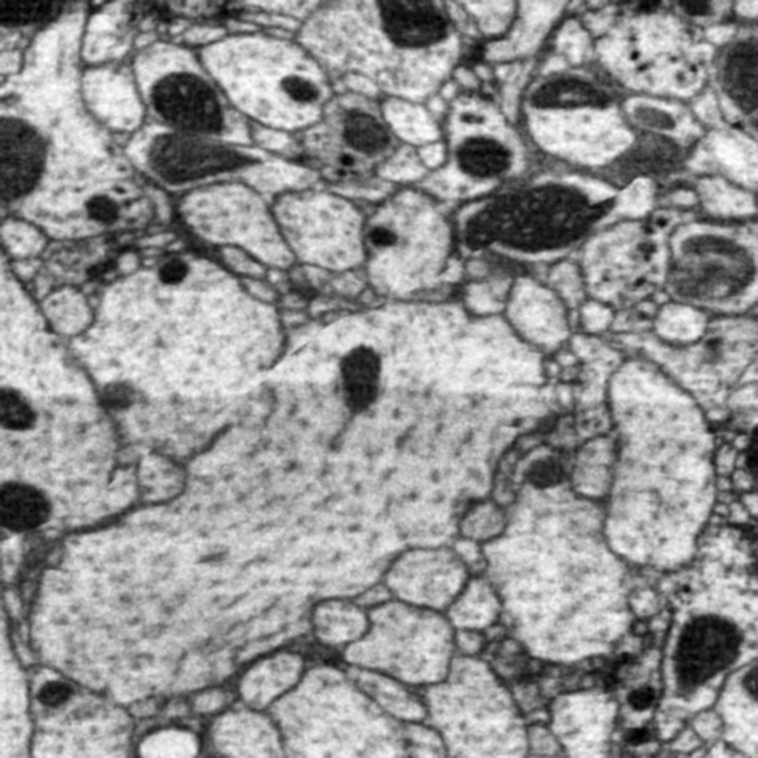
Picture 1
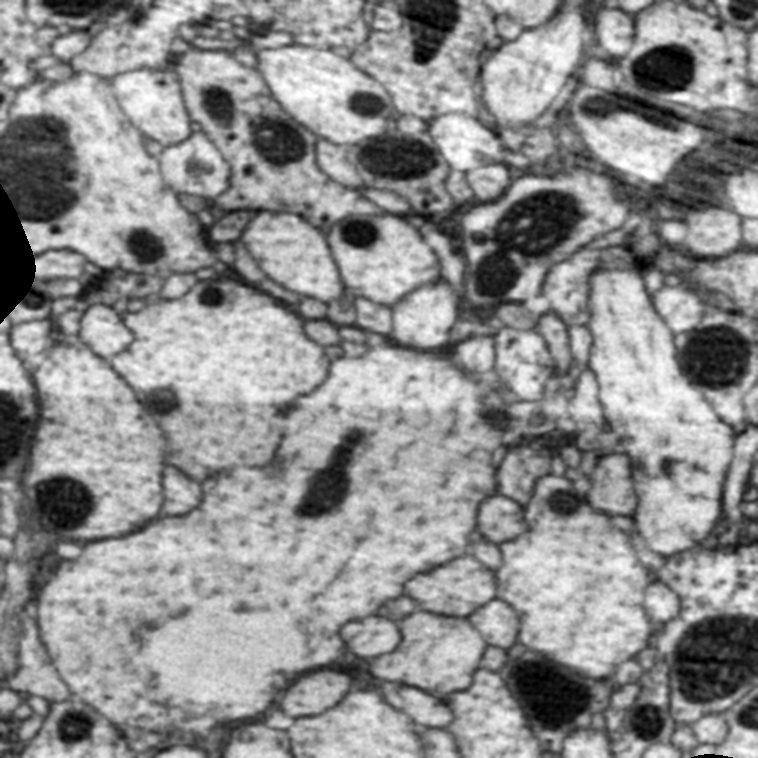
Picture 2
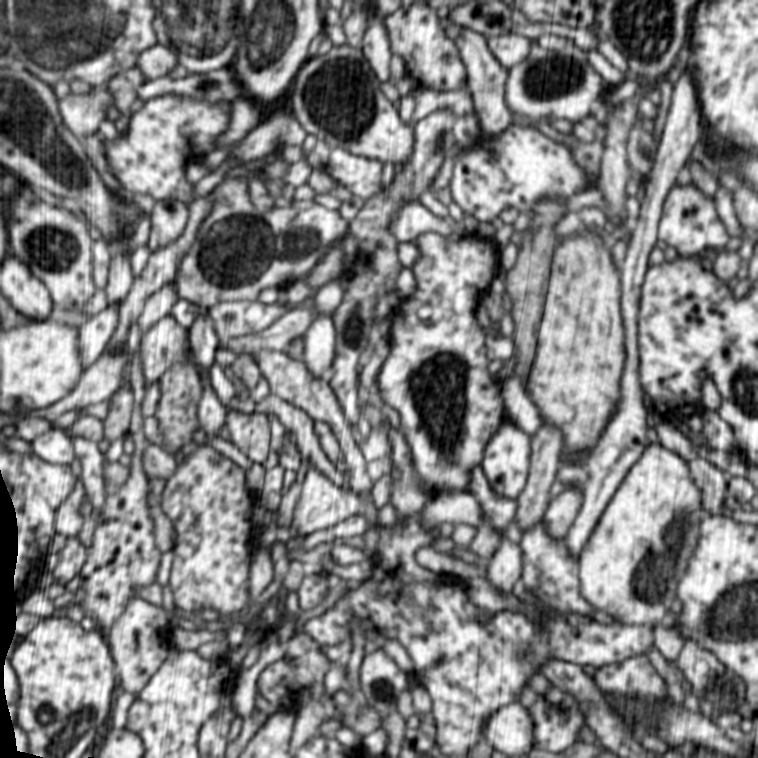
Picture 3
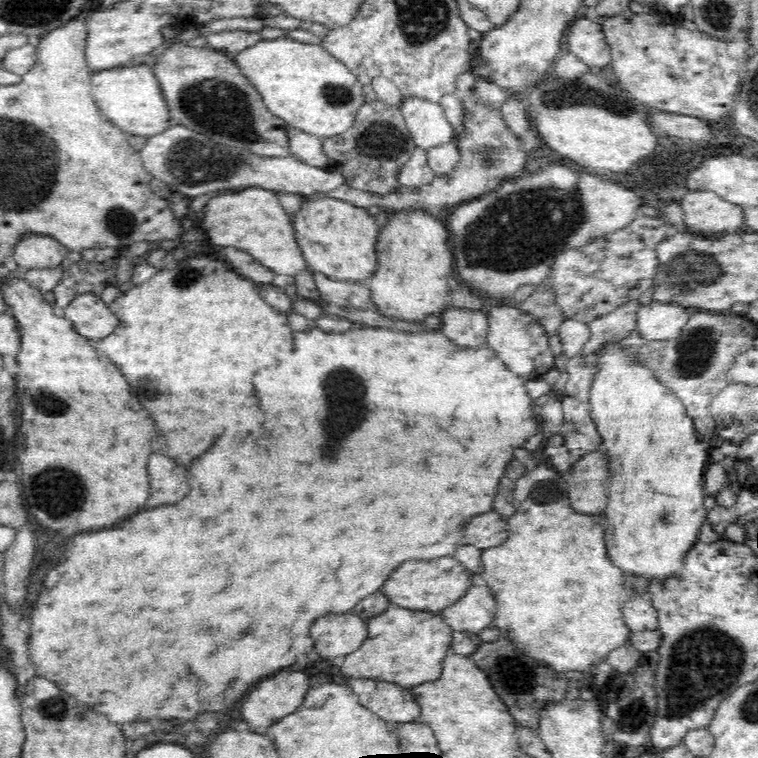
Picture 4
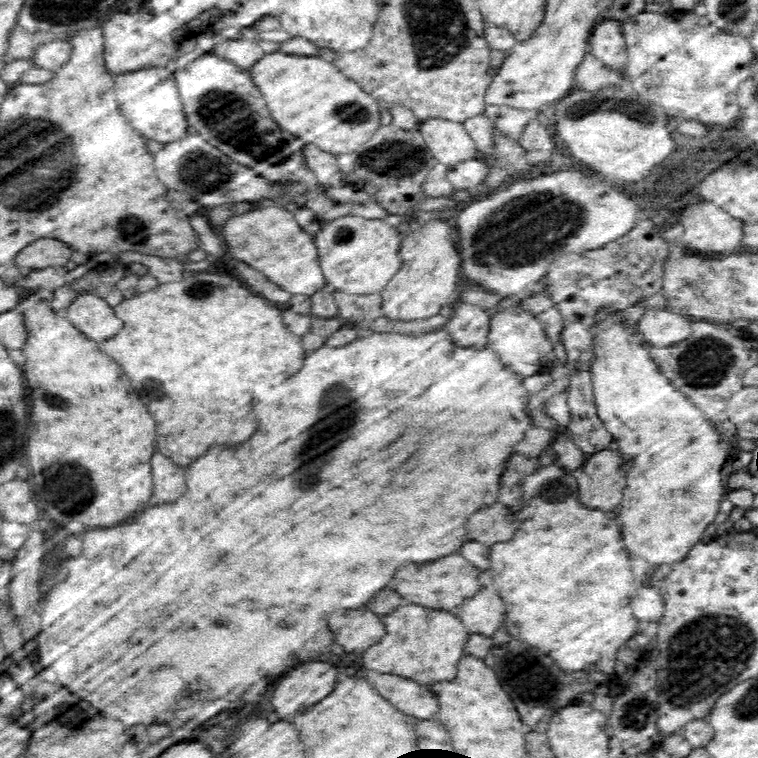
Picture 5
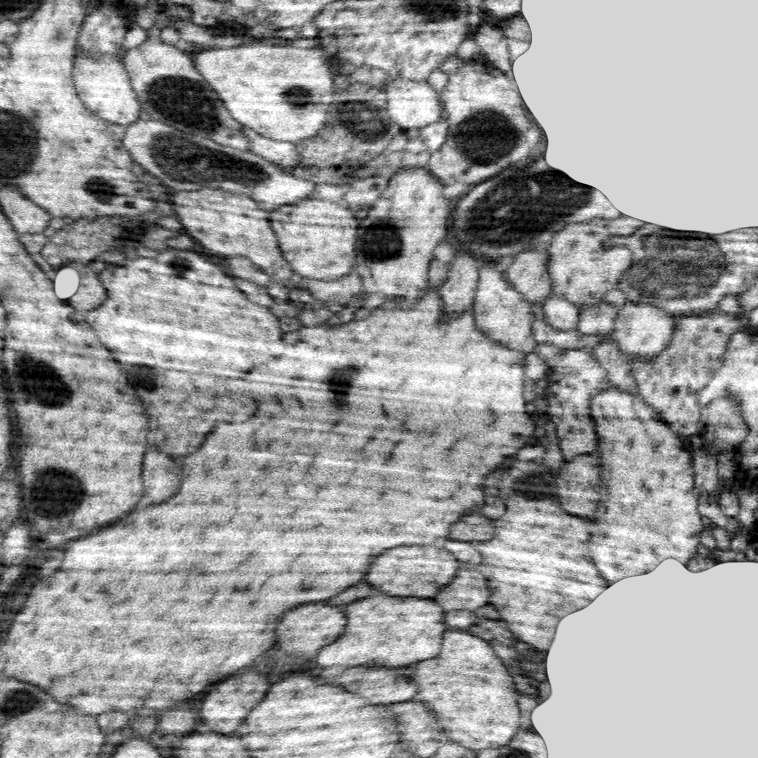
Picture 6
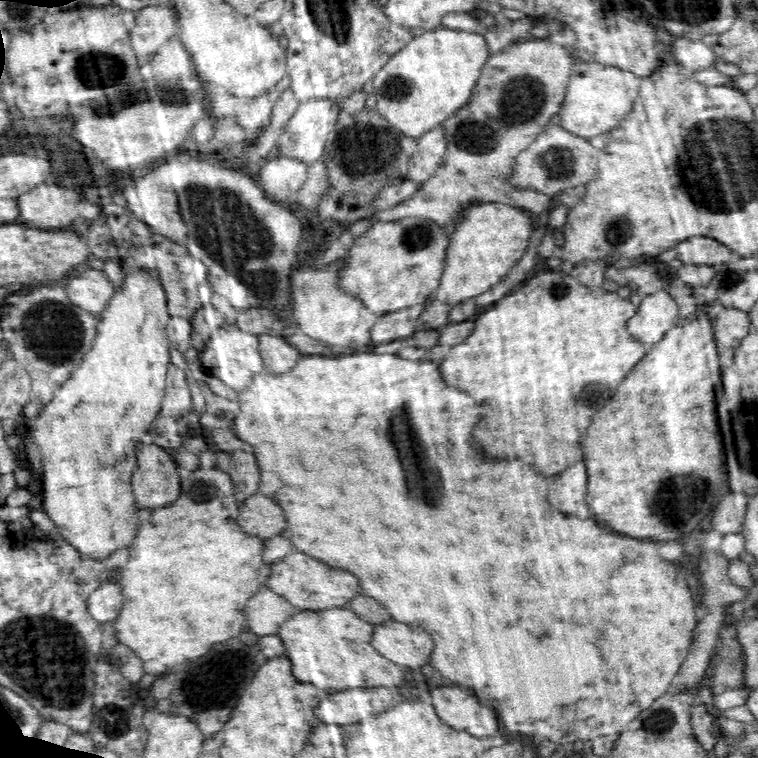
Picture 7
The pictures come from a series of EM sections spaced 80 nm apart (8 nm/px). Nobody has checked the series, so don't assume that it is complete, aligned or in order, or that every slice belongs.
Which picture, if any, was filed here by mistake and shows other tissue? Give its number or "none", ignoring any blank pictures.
3

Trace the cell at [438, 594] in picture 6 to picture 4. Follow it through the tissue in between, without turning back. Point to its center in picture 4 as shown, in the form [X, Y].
[472, 612]

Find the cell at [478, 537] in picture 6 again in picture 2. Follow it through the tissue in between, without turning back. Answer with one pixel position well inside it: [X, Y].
[499, 520]

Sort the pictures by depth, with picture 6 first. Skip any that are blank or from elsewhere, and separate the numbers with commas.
6, 1, 4, 5, 7, 2

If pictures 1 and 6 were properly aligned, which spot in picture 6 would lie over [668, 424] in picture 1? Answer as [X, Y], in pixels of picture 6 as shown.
[651, 442]

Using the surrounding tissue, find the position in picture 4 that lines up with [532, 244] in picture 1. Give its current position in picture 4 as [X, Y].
[504, 262]

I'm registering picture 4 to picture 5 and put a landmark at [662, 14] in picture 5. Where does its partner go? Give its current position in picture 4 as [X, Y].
[653, 17]

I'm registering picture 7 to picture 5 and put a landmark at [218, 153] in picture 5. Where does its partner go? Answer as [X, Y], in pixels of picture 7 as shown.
[540, 141]

